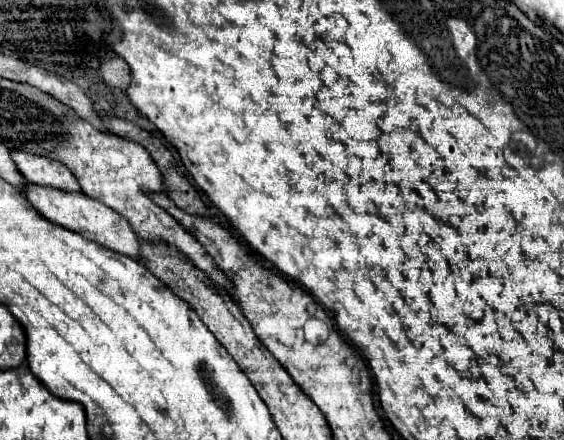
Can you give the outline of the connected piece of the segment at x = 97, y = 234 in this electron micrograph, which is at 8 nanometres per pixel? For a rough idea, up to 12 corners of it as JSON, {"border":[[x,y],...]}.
{"border":[[27,184],[21,192],[53,224],[113,252],[139,256],[121,214],[83,192]]}

